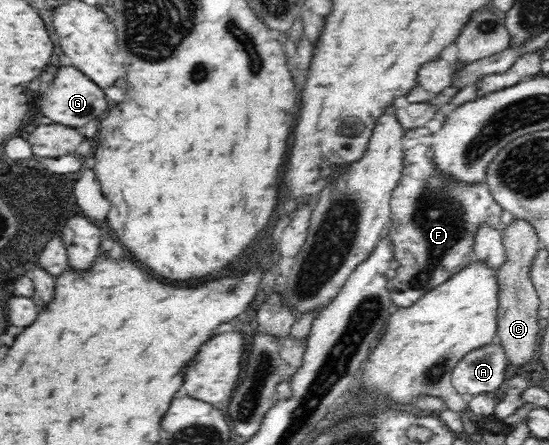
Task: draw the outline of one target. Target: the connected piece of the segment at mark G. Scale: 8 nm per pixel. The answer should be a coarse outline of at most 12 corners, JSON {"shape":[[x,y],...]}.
{"shape":[[61,66],[41,96],[53,122],[81,126],[109,108],[103,90]]}

